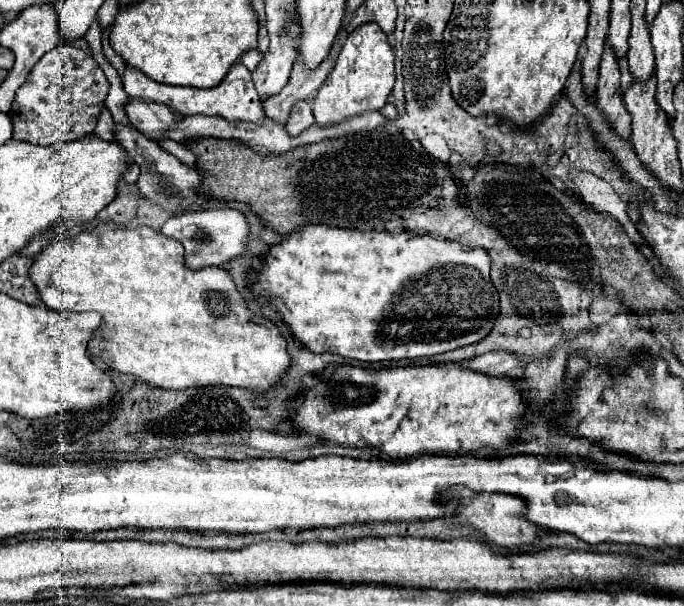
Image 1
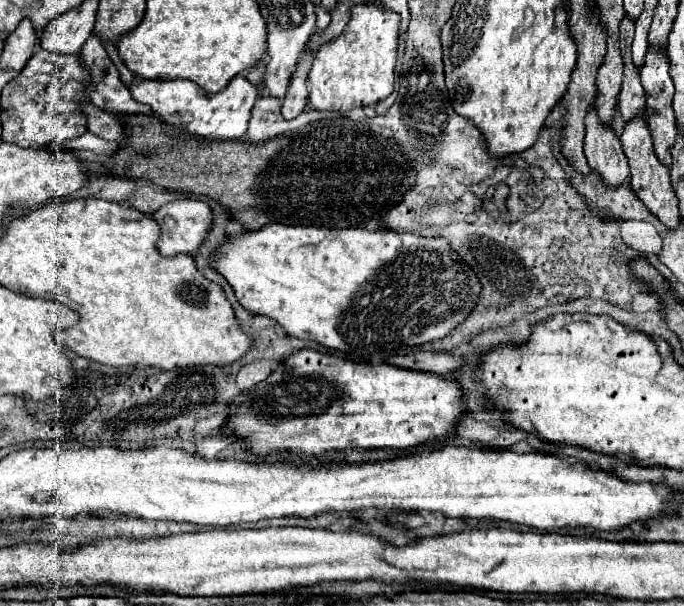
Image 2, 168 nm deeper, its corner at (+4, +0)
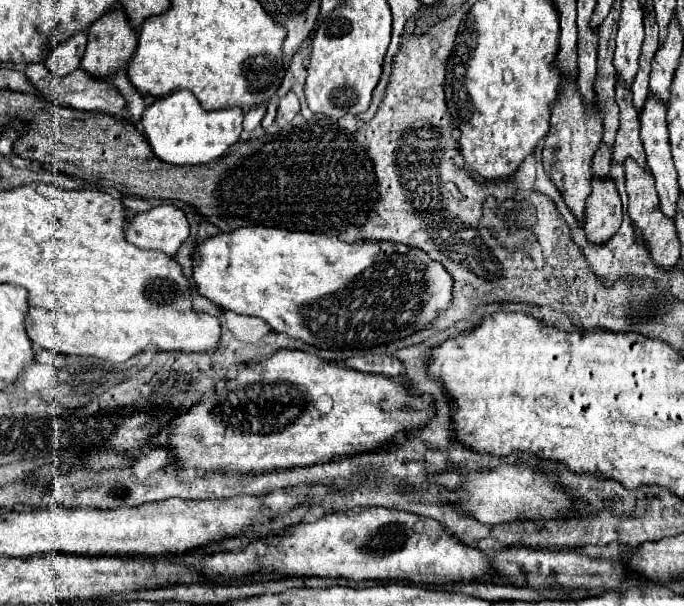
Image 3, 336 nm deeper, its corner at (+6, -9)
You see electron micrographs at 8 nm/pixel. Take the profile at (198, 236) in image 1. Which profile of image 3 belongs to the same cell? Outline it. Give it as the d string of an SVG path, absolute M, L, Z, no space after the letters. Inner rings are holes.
M161 204L147 212L127 214L127 220L127 242L145 250L165 252L167 256L173 256L189 236L189 222L183 210L173 204Z

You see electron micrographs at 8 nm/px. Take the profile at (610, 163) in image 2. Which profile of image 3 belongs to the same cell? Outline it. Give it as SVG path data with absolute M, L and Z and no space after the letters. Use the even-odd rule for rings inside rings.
M611 178L599 182L593 180L593 192L587 198L587 218L585 218L585 236L589 244L601 246L615 236L623 222L621 216L621 198Z

